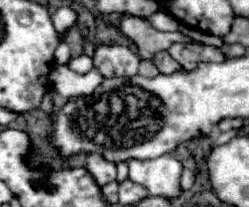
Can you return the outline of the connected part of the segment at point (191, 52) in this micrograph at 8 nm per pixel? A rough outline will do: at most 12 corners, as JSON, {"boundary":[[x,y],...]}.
{"boundary":[[172,44],[170,56],[184,70],[196,70],[200,62],[224,62],[216,46]]}

